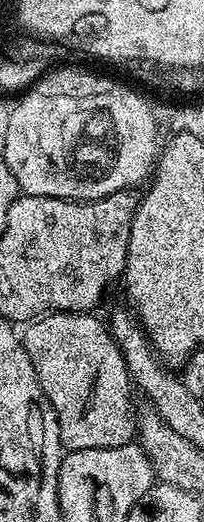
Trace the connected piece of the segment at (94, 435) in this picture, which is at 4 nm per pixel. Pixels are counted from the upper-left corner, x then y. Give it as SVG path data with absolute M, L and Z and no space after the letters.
M60 312L58 314L45 314L42 318L34 319L26 327L27 331L22 331L21 341L25 352L31 358L31 363L35 369L35 375L37 380L41 384L41 388L45 392L45 396L49 400L49 404L53 408L53 412L57 416L59 421L59 435L63 441L64 451L68 450L80 450L81 448L117 448L118 446L124 446L133 441L137 434L137 426L133 421L133 414L131 418L131 410L127 407L127 397L130 396L131 390L133 392L133 383L131 381L131 374L127 370L127 365L123 359L123 352L120 350L117 343L115 343L115 337L112 336L110 329L99 318L94 318L94 313L88 312L86 314L68 314L66 312Z

